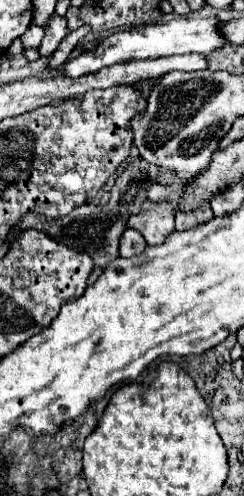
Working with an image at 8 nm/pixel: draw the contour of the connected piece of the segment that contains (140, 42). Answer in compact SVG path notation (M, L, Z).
M178 16L170 22L160 22L160 24L150 24L150 26L138 26L138 28L126 28L110 38L106 38L96 50L80 54L74 60L68 60L62 68L66 76L78 78L88 72L96 72L100 68L120 64L120 62L130 62L130 60L150 60L150 58L162 58L162 56L174 56L174 54L210 54L218 48L222 48L228 40L222 36L220 18L188 18L188 16Z

